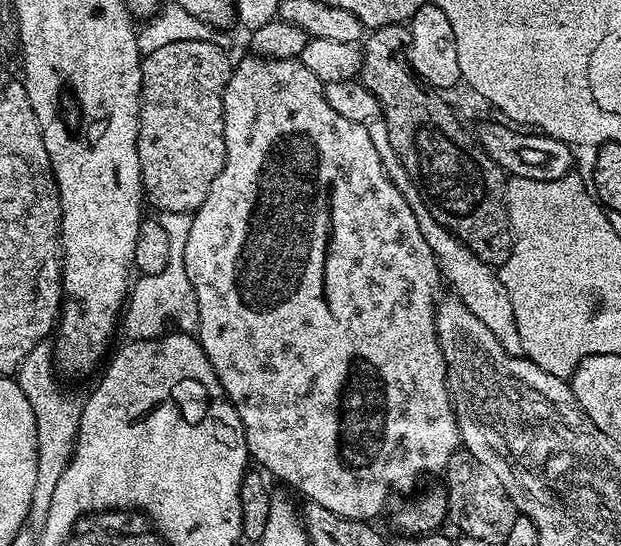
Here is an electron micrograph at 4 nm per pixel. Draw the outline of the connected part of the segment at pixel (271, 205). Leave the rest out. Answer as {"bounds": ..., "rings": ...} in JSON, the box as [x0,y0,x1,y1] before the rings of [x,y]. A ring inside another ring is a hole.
{"bounds":[183,57,462,522],"rings":[[[250,57],[243,59],[238,66],[236,63],[232,67],[229,83],[225,85],[223,112],[225,113],[227,156],[223,164],[223,172],[219,172],[219,176],[215,176],[215,184],[211,184],[211,192],[207,192],[207,200],[203,200],[201,207],[193,214],[193,223],[187,235],[187,246],[183,253],[183,264],[185,264],[187,276],[189,276],[189,280],[194,288],[199,310],[198,328],[195,334],[200,341],[203,352],[207,356],[207,360],[211,360],[211,368],[215,368],[215,376],[219,376],[219,384],[226,396],[229,397],[229,403],[233,405],[235,412],[239,412],[239,420],[245,429],[245,439],[247,440],[250,459],[266,475],[272,476],[274,479],[277,477],[279,481],[286,482],[291,489],[298,490],[302,494],[302,499],[327,508],[327,512],[335,512],[339,516],[354,518],[360,522],[377,520],[373,518],[379,517],[384,512],[385,501],[388,500],[389,493],[392,490],[410,489],[409,491],[412,491],[414,489],[412,486],[424,474],[440,475],[444,471],[445,465],[448,464],[448,460],[451,459],[452,454],[462,445],[461,433],[457,427],[457,417],[449,397],[449,385],[445,379],[447,368],[445,367],[443,348],[439,344],[439,336],[435,328],[435,316],[437,315],[435,303],[439,298],[437,289],[443,286],[441,270],[437,267],[437,257],[431,252],[431,248],[427,248],[427,240],[423,240],[423,232],[419,232],[419,220],[415,220],[415,212],[411,212],[411,204],[407,204],[407,200],[403,200],[403,192],[399,192],[399,188],[395,188],[395,184],[391,184],[391,180],[379,160],[379,154],[375,150],[374,145],[371,144],[367,125],[355,124],[351,120],[339,116],[339,112],[335,112],[335,108],[331,108],[331,104],[327,104],[323,83],[315,76],[315,72],[311,72],[311,68],[304,66],[297,58]],[[273,266],[298,266],[301,270],[273,270]],[[308,266],[314,266],[317,270],[321,270],[325,266],[325,274],[316,274],[313,270],[305,270]]]}

